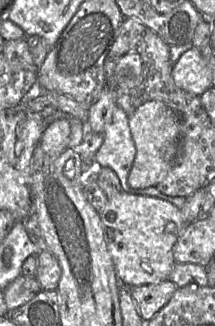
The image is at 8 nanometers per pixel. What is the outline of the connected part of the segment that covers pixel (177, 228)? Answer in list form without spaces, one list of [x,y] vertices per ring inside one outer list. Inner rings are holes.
[[[121,191],[107,200],[98,215],[122,285],[135,287],[169,280],[175,264],[173,248],[187,226],[179,208],[156,197]]]

